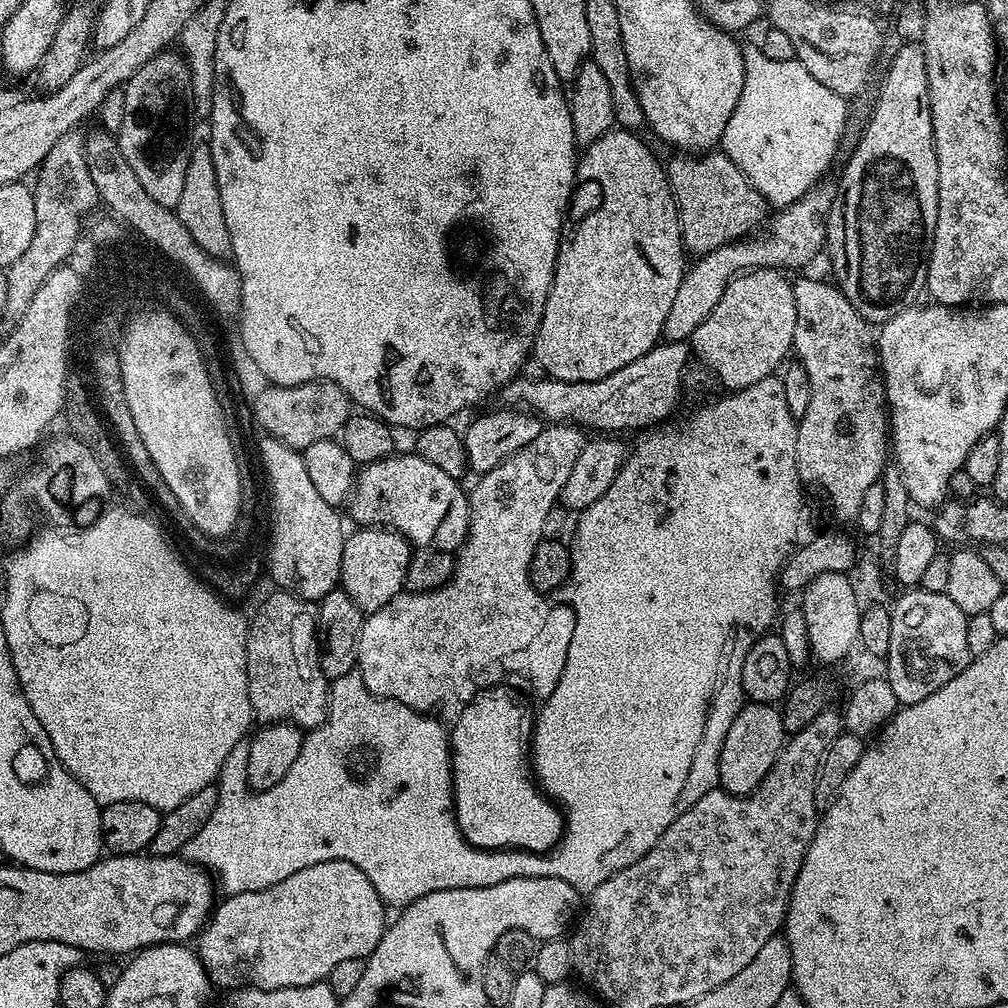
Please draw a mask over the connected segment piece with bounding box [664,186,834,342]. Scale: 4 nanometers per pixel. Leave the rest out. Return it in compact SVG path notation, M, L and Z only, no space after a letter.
M817 186L798 198L792 204L785 204L779 209L776 217L771 217L770 223L763 229L764 236L736 240L733 244L720 246L718 250L707 252L699 257L696 265L689 267L682 278L682 286L678 286L678 294L674 298L674 306L670 306L670 314L664 323L664 336L672 342L684 342L691 337L693 330L702 326L702 322L718 306L718 298L726 290L728 283L742 272L751 272L754 268L775 268L777 270L789 270L788 268L800 268L808 264L816 255L825 251L828 242L828 217L831 216L834 207L834 192L825 186Z

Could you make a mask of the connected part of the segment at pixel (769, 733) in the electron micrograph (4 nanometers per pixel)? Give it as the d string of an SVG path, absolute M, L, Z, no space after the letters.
M745 703L740 713L730 722L720 751L720 783L732 796L749 796L770 774L770 766L786 743L781 709L771 704Z

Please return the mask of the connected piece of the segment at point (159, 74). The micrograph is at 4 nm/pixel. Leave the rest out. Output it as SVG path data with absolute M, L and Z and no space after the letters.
M179 51L159 52L146 66L128 79L122 91L126 98L126 115L118 133L120 149L138 174L138 182L158 206L175 209L186 179L186 162L190 151L188 123L194 120L192 75L188 61Z

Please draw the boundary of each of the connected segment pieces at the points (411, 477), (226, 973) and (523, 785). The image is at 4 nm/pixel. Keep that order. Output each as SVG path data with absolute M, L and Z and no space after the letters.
M408 450L401 456L393 454L384 460L363 465L356 473L356 482L346 509L357 520L357 525L366 528L391 528L420 550L429 548L435 552L455 553L468 537L468 497L465 489L460 487L457 480L450 478L450 474L438 470L438 466L426 462L426 458L417 456L415 451Z
M345 860L318 862L318 866L306 866L306 870L282 878L282 882L266 890L225 895L223 899L213 907L207 924L198 933L200 961L217 989L282 990L327 981L330 970L334 970L338 962L350 962L350 958L364 960L370 955L386 927L384 899L374 890L370 878Z
M492 686L481 687L484 689L482 689L481 692L478 693L477 696L474 697L473 700L470 701L469 704L466 705L465 708L461 710L460 717L458 717L456 720L456 725L454 725L453 728L450 728L450 759L452 761L452 791L454 793L454 811L456 813L456 824L457 826L460 827L461 836L463 836L464 839L467 840L468 843L471 844L472 847L477 850L523 850L525 852L534 852L537 854L547 854L553 851L556 845L560 843L563 837L563 834L564 834L565 827L566 827L566 820L565 820L565 817L562 815L561 809L557 807L557 805L553 803L551 799L549 799L550 801L548 801L547 798L544 797L543 794L540 793L538 789L536 789L536 784L534 781L532 781L531 774L528 773L528 748L530 752L530 737L533 735L533 732L534 732L533 717L531 715L528 717L528 712L526 709L524 709L523 702L520 701L521 693L517 691L516 688L515 690L517 693L512 688L488 688L488 687L492 687Z

